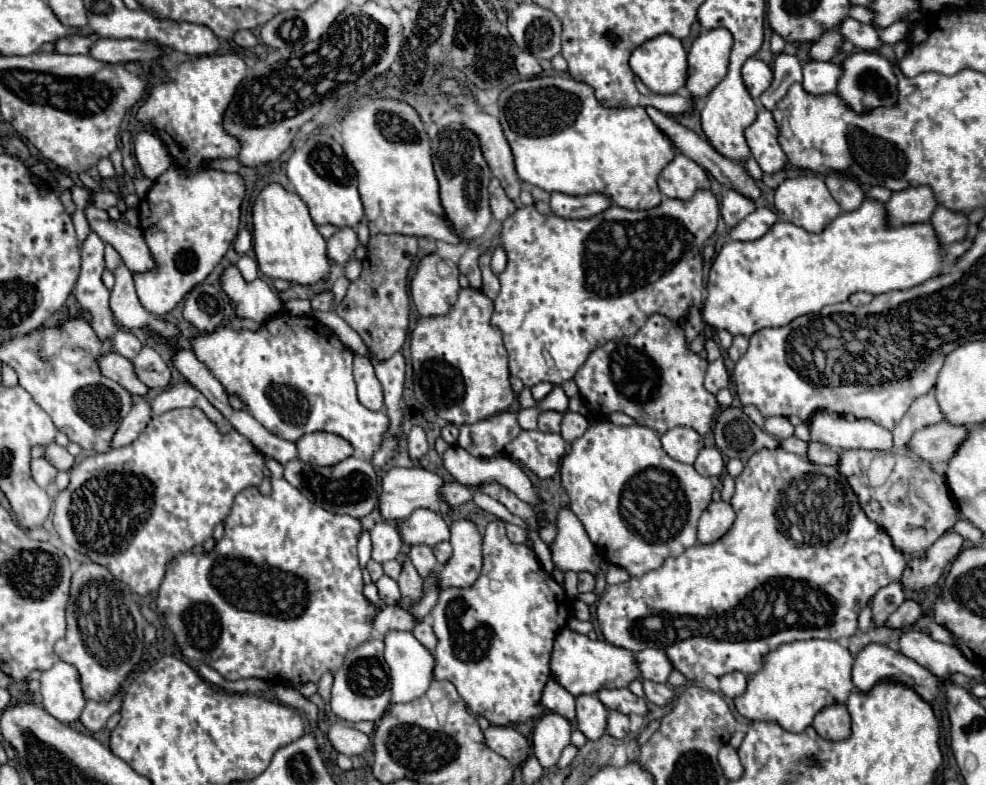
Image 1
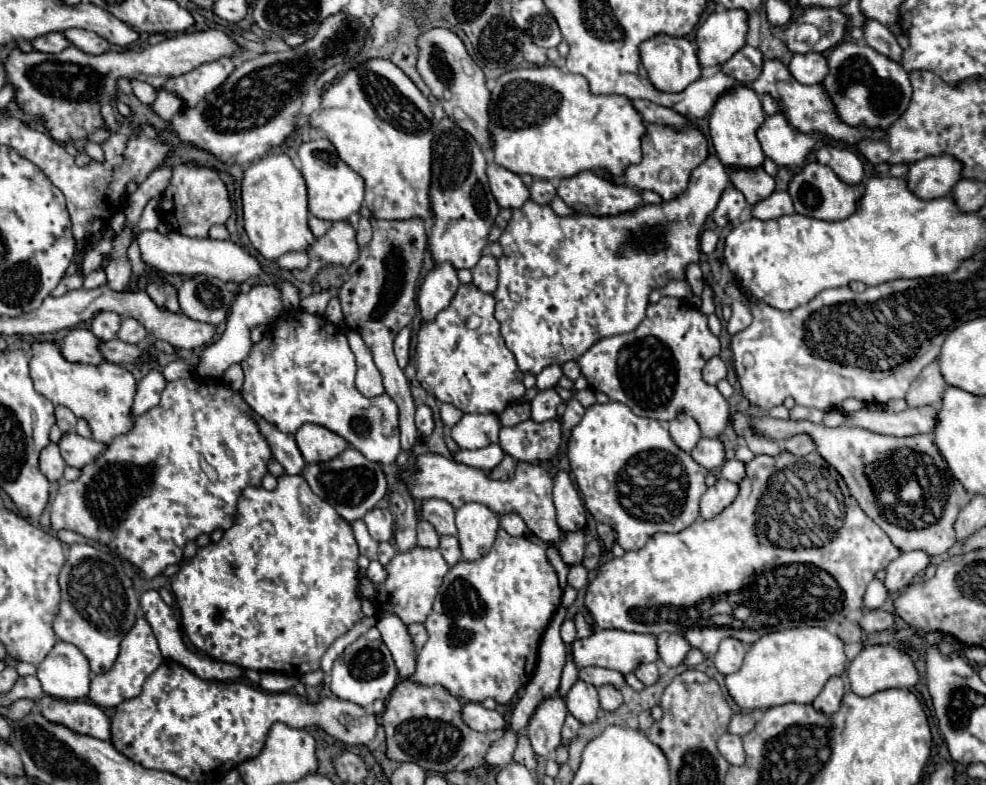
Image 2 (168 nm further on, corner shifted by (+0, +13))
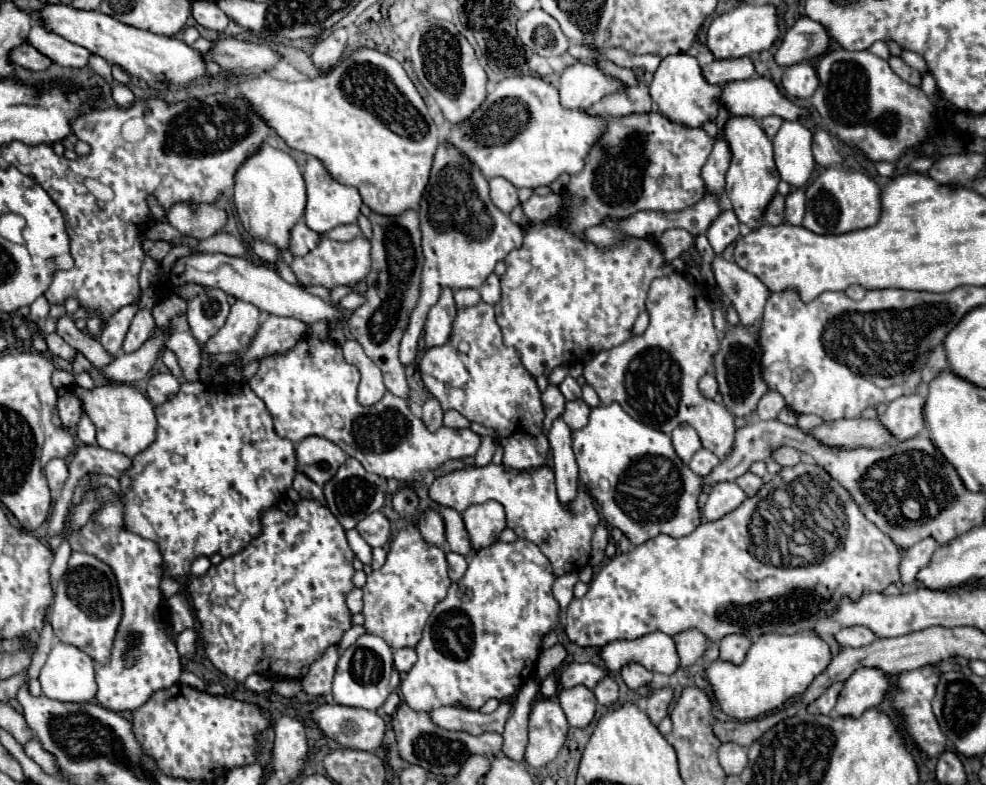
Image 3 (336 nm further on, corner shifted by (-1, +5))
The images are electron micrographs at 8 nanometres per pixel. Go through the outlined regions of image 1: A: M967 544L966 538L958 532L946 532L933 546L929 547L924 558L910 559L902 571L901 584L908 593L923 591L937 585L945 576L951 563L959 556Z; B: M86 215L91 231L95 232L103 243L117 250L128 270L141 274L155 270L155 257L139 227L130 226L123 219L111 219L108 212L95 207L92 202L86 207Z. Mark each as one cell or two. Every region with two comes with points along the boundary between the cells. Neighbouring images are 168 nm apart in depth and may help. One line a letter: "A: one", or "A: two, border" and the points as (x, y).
A: one
B: one

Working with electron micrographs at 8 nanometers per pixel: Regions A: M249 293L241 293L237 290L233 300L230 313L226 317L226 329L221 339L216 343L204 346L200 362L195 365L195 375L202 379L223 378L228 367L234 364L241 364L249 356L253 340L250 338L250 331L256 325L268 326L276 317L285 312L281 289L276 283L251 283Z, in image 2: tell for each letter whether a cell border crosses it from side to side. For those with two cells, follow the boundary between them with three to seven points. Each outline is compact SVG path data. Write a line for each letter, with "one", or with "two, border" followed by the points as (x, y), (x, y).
A: one

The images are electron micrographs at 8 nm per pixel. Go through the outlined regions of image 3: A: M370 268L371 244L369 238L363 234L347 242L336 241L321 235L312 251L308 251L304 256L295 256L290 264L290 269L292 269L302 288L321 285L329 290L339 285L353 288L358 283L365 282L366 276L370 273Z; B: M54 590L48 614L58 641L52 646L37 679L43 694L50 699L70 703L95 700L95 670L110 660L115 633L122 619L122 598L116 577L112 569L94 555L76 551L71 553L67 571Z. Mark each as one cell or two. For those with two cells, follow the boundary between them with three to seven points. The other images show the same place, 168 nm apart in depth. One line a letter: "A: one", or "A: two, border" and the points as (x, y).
A: one
B: two, border (58, 641), (74, 644), (96, 666)

